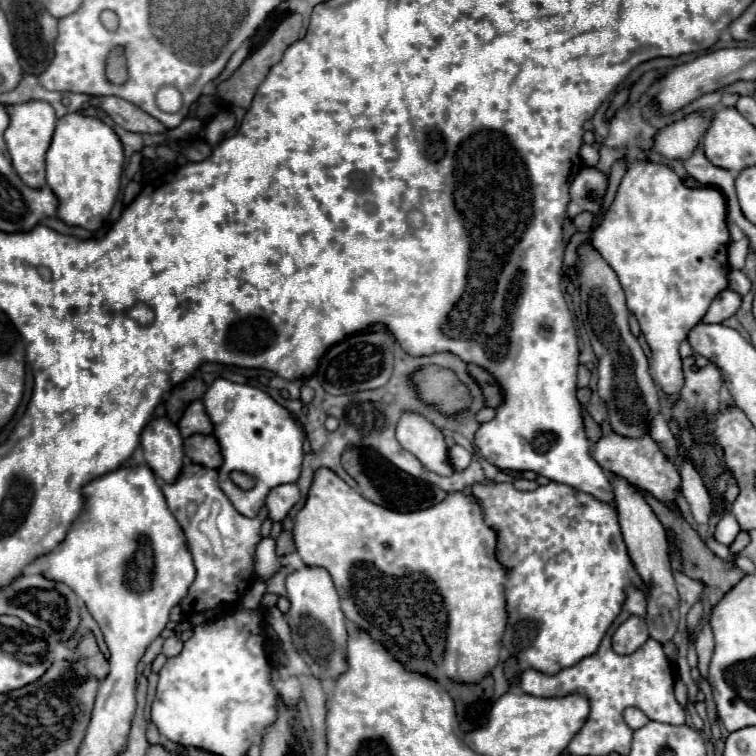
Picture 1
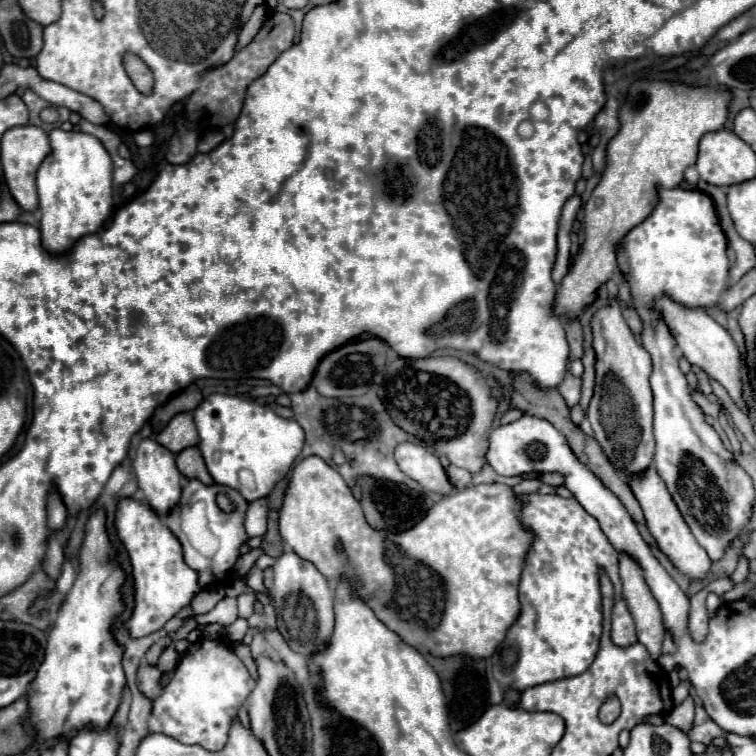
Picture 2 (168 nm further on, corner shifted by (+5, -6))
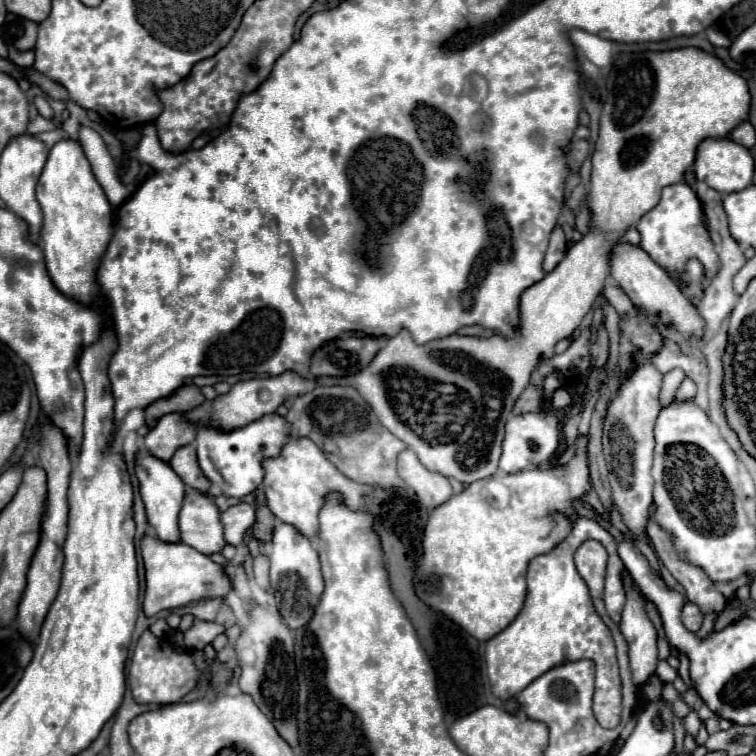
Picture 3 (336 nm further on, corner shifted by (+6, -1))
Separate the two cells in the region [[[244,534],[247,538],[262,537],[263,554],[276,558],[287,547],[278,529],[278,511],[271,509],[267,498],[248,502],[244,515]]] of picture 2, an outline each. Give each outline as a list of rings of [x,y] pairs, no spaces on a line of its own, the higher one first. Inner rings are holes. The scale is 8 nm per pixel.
[[[267,498],[248,502],[247,512],[244,515],[244,534],[247,534],[247,538],[262,537],[264,532],[267,532],[269,508]]]
[[[269,508],[267,515],[267,532],[262,535],[261,549],[263,554],[276,558],[283,553],[287,547],[281,538],[278,529],[278,511]]]

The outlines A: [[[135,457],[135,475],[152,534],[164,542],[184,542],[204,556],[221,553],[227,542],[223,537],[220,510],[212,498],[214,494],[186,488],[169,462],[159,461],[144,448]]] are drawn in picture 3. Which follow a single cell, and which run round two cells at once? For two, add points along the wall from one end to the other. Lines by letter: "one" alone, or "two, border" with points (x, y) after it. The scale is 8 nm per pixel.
A: two, border (186, 488), (178, 513), (180, 540)

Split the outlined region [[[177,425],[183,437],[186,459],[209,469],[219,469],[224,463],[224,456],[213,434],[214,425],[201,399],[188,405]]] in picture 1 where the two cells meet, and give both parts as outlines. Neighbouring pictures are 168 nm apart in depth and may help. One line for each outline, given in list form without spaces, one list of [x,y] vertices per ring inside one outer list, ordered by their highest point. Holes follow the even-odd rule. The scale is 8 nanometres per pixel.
[[[201,399],[192,401],[188,405],[184,416],[180,418],[177,425],[183,438],[195,434],[210,435],[214,432],[214,425]]]
[[[195,434],[183,438],[183,448],[186,459],[198,463],[198,465],[217,470],[224,463],[220,444],[218,444],[214,434]]]

